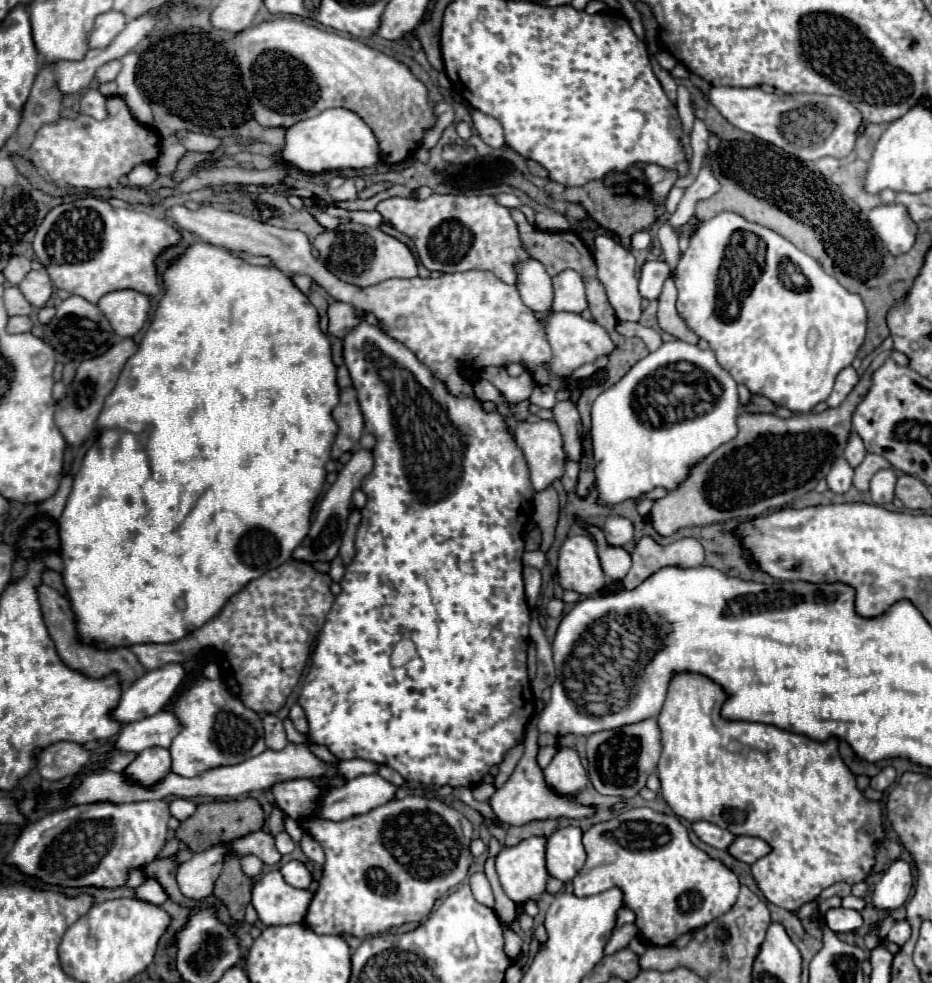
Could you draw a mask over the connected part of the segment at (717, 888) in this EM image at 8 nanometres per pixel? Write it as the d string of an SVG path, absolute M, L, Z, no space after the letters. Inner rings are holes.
M633 808L583 832L587 862L573 878L573 894L583 898L609 888L623 892L623 906L635 912L637 934L649 946L673 946L691 928L701 928L731 910L739 896L737 876L691 844L677 816Z

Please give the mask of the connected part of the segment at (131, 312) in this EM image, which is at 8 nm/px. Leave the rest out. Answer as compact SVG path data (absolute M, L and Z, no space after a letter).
M135 290L109 292L99 300L99 310L111 322L115 334L135 336L147 322L151 312L151 300Z

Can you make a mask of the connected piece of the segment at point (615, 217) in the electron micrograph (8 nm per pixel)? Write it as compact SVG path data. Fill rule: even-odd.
M591 180L585 186L575 186L575 188L565 188L565 200L569 202L579 202L587 208L589 216L597 220L603 228L611 230L613 234L619 234L625 240L625 246L629 248L629 236L637 230L649 230L655 224L655 216L661 214L663 210L657 210L651 204L651 194L645 186L635 184L635 196L631 194L615 194L615 190L607 188L601 180Z

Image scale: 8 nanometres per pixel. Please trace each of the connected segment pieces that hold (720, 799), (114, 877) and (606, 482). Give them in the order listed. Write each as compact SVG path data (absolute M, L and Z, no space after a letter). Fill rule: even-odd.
M675 674L671 684L669 684L669 694L667 700L663 704L663 710L657 718L659 728L661 728L661 742L663 742L663 752L657 764L657 776L661 780L661 794L665 798L665 802L671 806L671 810L681 816L687 818L689 822L695 820L707 820L717 824L719 828L731 830L731 834L735 836L757 836L761 840L765 840L771 846L771 852L763 858L759 858L759 862L751 864L751 874L755 884L759 886L759 890L763 892L763 896L785 910L797 910L801 904L815 900L819 896L819 892L823 888L829 888L837 882L847 882L847 884L855 884L861 882L869 876L869 872L875 866L875 854L877 854L877 842L885 838L885 830L881 824L881 804L879 802L871 802L863 796L863 792L857 788L855 784L855 776L849 772L849 768L843 764L839 752L837 752L837 740L831 738L827 742L815 742L803 734L793 734L787 730L779 730L777 726L769 726L769 724L755 724L755 722L729 722L723 720L719 714L715 714L715 702L723 702L725 700L725 692L721 690L721 686L717 686L715 682L711 682L709 678L701 676L701 674Z
M167 800L71 804L27 824L7 854L5 864L51 886L121 888L127 886L131 870L145 868L159 858L167 842L169 818Z
M683 340L663 342L659 350L639 360L615 386L599 394L593 402L591 436L601 502L615 504L629 498L635 500L657 486L675 490L687 478L687 472L693 464L703 460L723 442L735 438L737 416L737 382L717 364L715 352L711 348L701 350L699 346ZM669 364L675 364L675 426L671 424L655 428L641 422L631 400L635 384Z

